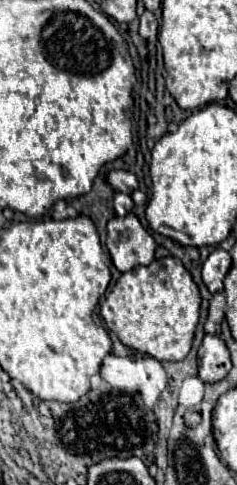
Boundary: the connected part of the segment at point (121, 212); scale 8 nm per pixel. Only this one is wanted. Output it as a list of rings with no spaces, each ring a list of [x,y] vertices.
[[[117,192],[115,198],[113,198],[113,206],[115,206],[115,212],[117,216],[125,216],[131,212],[133,208],[133,200],[129,194],[123,194],[123,192]]]

